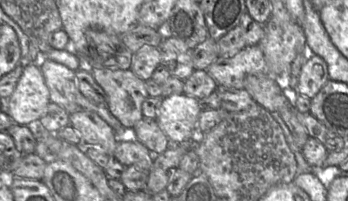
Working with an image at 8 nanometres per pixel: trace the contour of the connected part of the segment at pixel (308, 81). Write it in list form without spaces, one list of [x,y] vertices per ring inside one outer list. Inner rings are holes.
[[[309,53],[298,75],[297,92],[312,99],[328,80],[326,62],[320,56]]]

